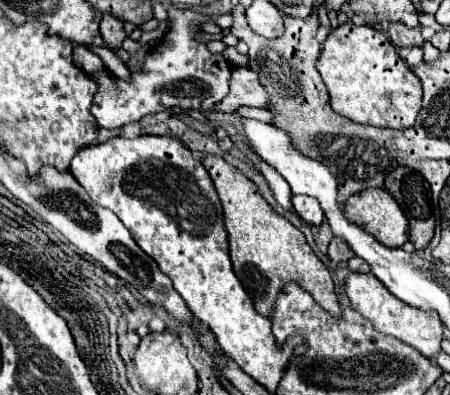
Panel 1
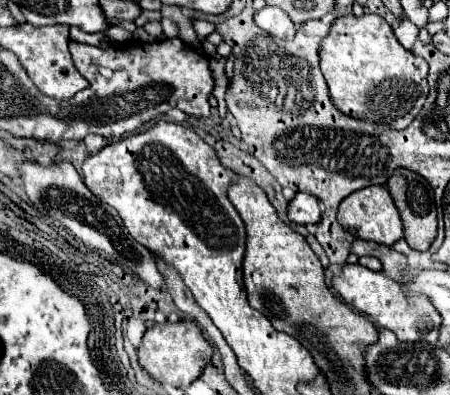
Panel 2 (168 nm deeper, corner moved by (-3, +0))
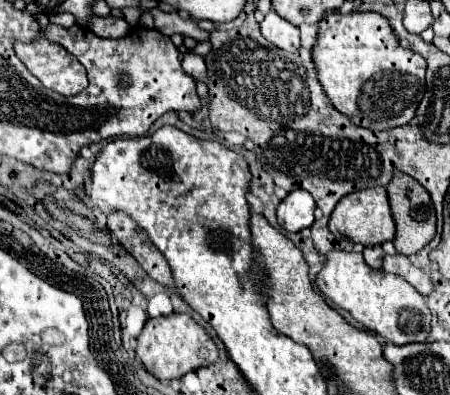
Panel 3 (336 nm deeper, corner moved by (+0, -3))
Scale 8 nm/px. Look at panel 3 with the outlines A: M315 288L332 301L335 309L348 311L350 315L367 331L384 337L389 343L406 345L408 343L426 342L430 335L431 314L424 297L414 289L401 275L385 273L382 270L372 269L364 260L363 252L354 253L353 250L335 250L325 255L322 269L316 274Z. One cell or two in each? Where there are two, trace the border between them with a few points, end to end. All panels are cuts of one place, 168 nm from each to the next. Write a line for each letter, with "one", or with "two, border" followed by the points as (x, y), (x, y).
A: one

